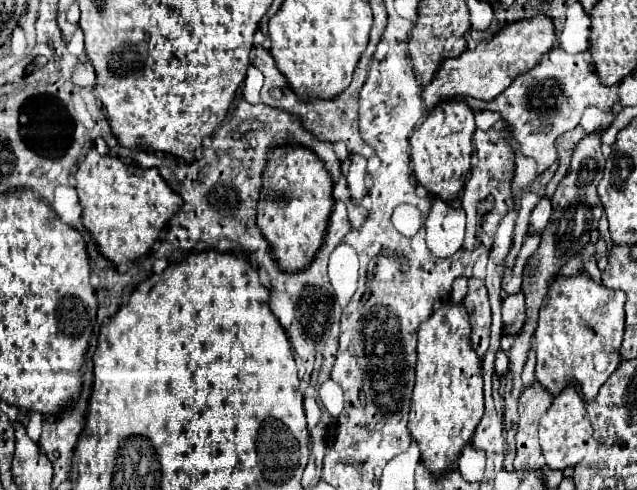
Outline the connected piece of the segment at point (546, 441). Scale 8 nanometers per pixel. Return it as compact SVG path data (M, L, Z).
M572 385L564 389L560 395L556 395L548 411L542 415L538 437L540 437L542 453L546 457L546 465L550 469L574 467L578 461L584 459L588 447L592 445L592 425L588 421L586 403L580 399L580 395Z

